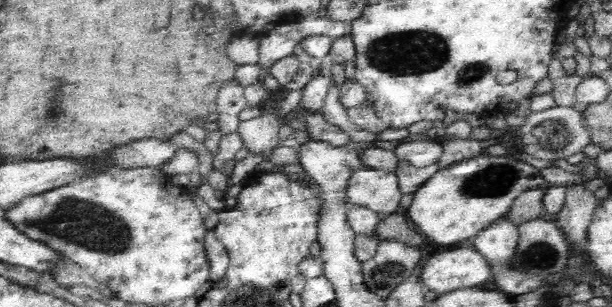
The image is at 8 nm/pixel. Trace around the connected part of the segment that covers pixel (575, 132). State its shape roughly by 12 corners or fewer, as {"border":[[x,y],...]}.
{"border":[[555,106],[528,114],[525,153],[559,161],[592,142],[584,112]]}

